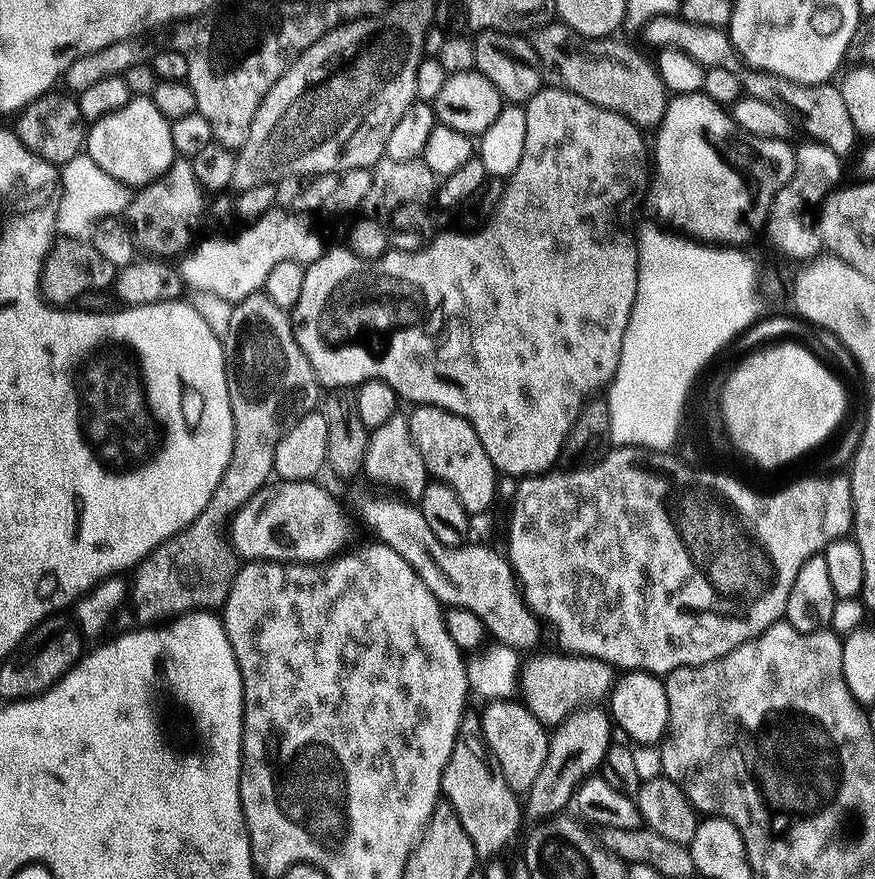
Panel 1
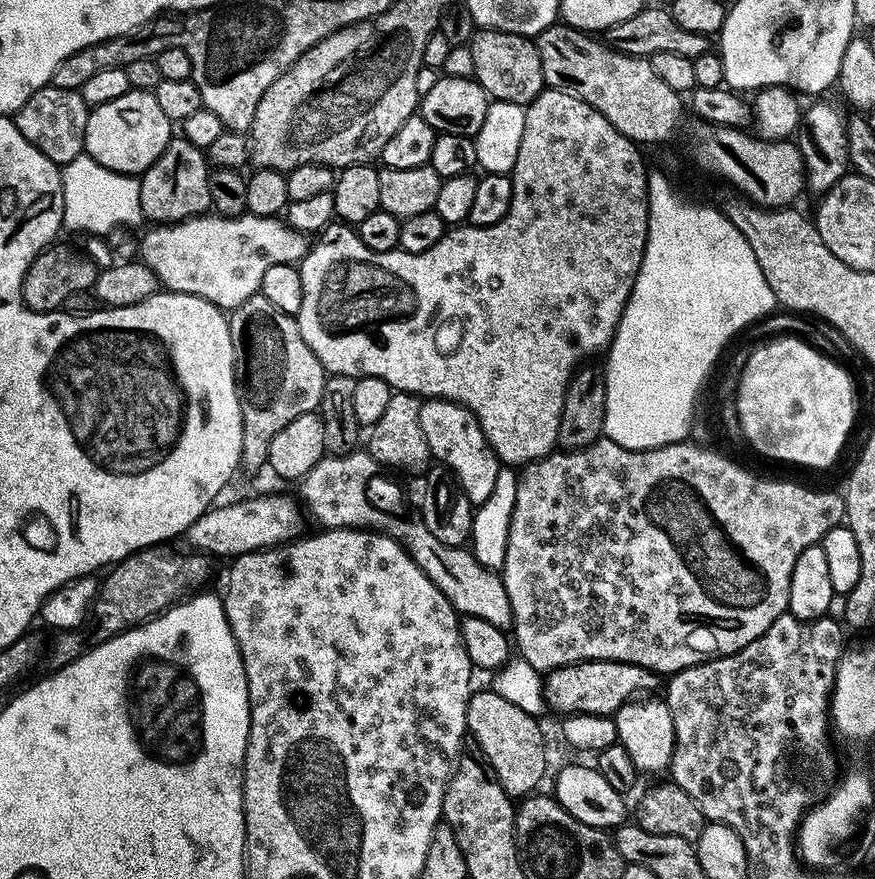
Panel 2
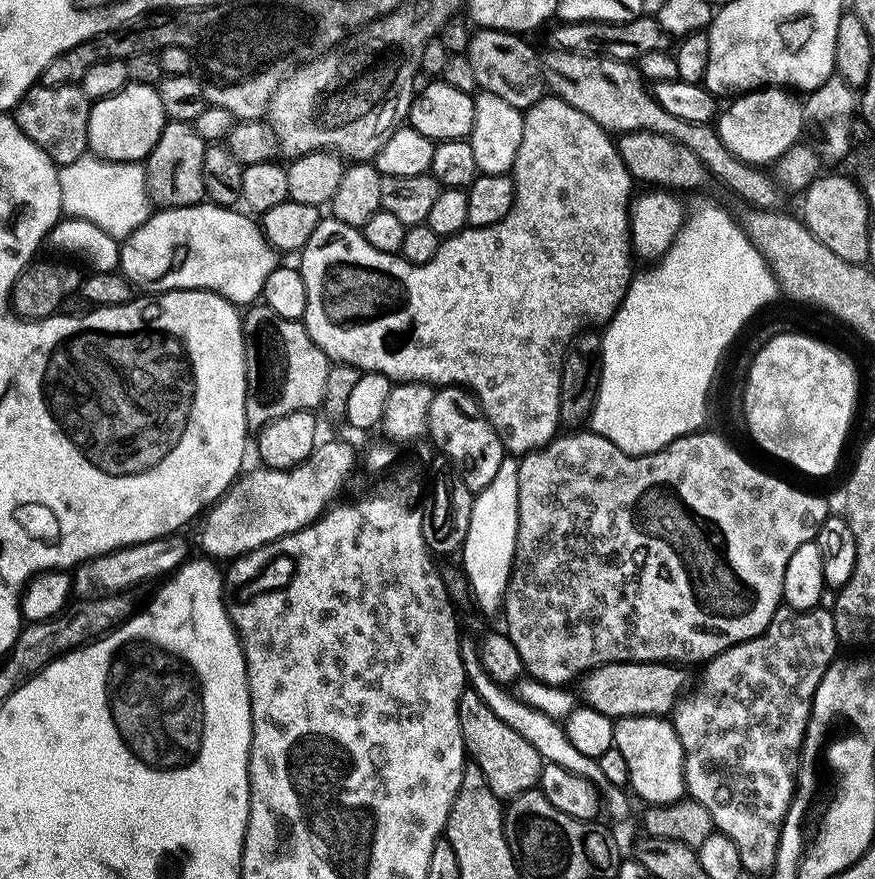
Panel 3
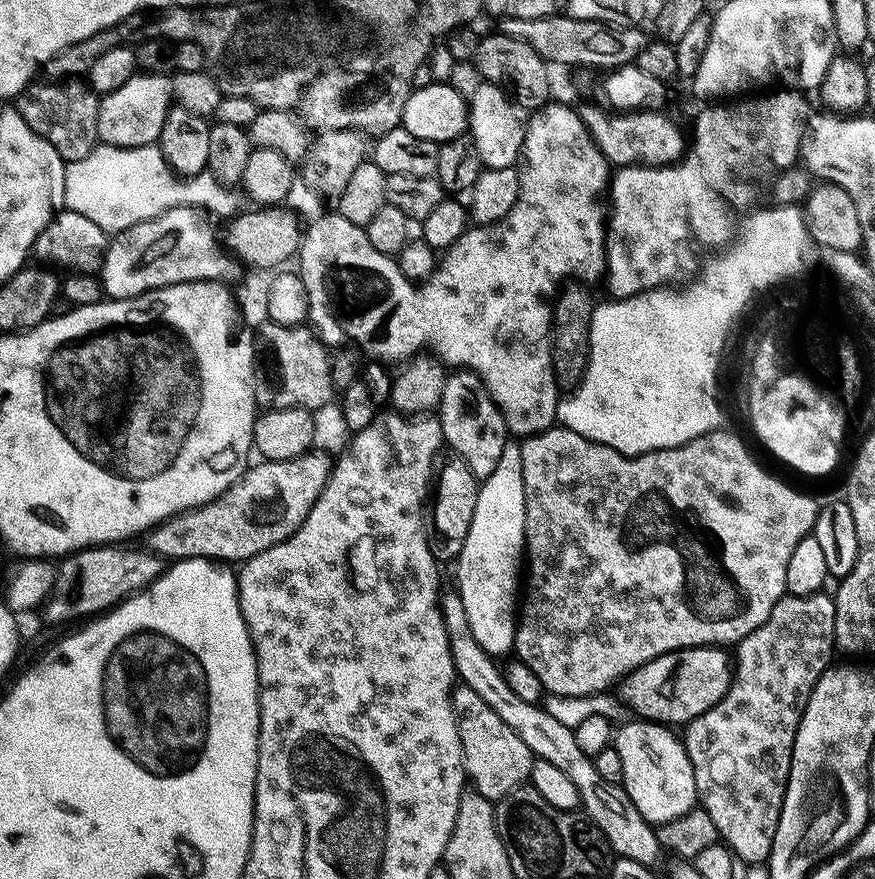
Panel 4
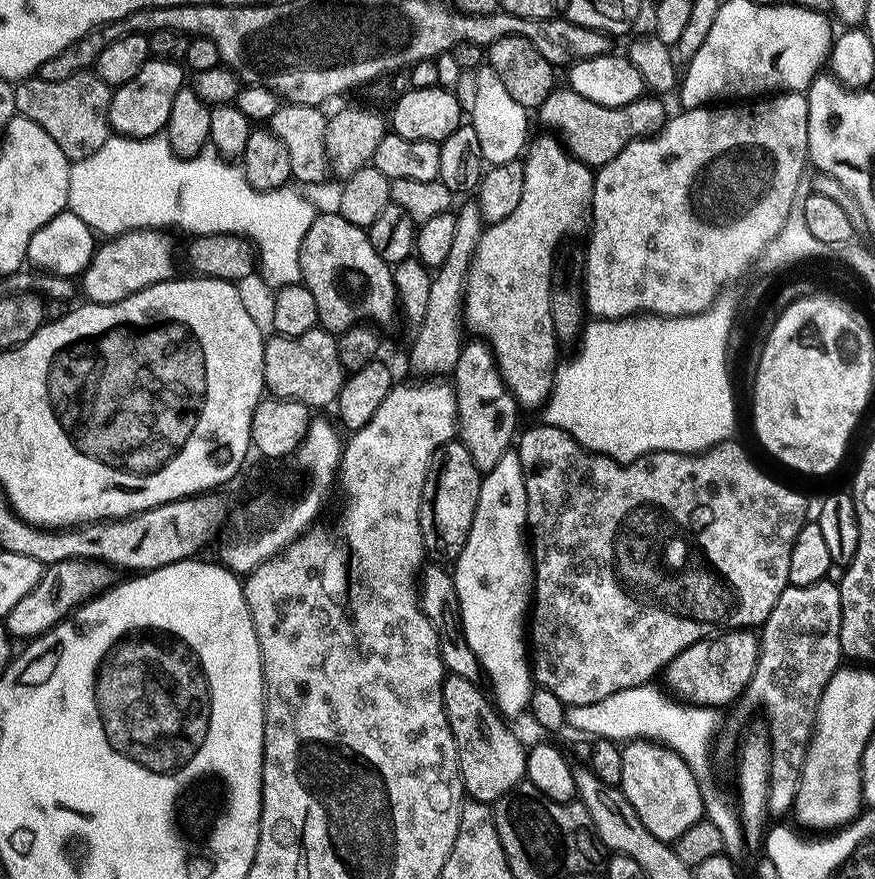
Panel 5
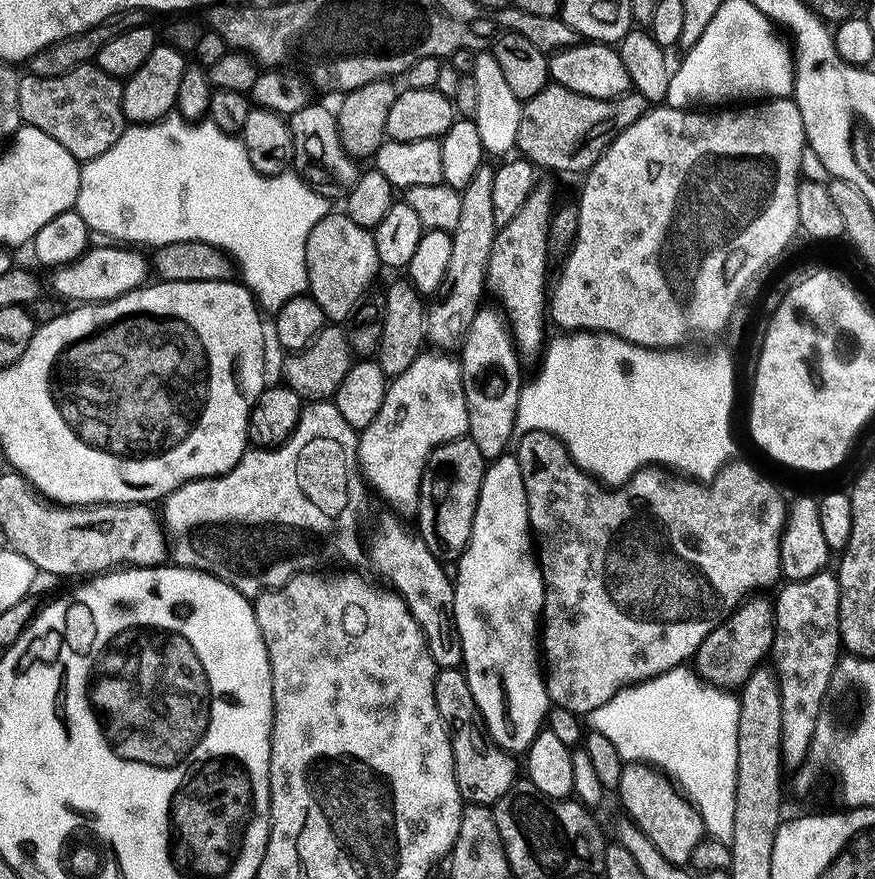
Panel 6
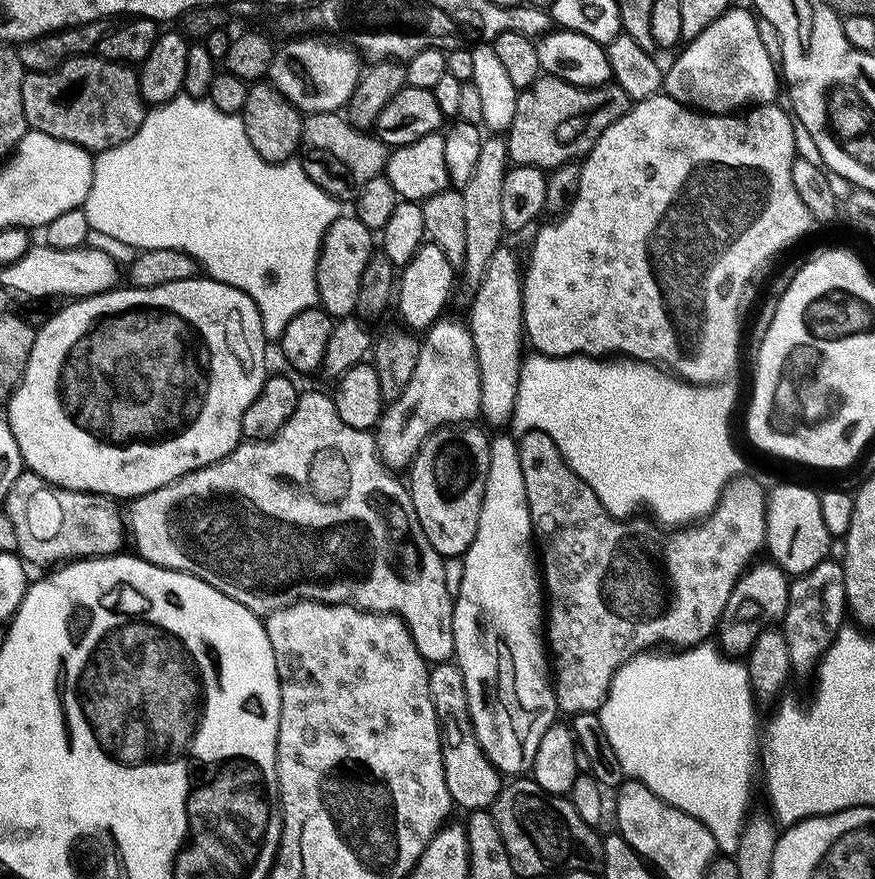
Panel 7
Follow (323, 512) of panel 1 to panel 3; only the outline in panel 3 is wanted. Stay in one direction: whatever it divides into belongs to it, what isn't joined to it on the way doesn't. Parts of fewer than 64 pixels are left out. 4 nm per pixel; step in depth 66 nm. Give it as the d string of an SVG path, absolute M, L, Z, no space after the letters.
M181 538L151 540L145 544L136 544L132 548L123 548L108 556L100 556L89 564L82 564L74 572L74 588L84 598L99 598L105 594L128 594L139 584L148 584L151 580L171 577L189 563L188 544Z

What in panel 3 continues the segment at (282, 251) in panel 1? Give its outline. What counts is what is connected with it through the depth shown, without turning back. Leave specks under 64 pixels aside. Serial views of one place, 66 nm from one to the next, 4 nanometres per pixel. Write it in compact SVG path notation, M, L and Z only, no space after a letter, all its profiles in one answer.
M205 202L198 206L190 206L189 208L165 208L152 214L148 221L145 222L141 228L137 229L132 236L128 237L120 245L120 267L118 269L119 275L123 276L133 289L142 291L144 294L163 294L166 292L213 292L222 298L226 298L231 304L237 306L252 306L263 297L264 283L266 278L270 278L270 274L274 274L274 270L281 267L282 256L277 252L271 244L268 243L264 237L263 227L259 223L256 224L251 220L251 215L243 216L240 210L235 207L220 207L211 202Z

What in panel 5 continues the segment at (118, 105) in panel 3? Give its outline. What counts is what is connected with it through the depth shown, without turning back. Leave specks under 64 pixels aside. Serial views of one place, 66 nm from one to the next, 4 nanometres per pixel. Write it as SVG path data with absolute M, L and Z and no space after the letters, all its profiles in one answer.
M149 60L142 74L126 86L115 89L110 110L113 133L132 140L150 139L161 135L170 122L170 110L174 110L174 98L186 87L185 69L169 60Z

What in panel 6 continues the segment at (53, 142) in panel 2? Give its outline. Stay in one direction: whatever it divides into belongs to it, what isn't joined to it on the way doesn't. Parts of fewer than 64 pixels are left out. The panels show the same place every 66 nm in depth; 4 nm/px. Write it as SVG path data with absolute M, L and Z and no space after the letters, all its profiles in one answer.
M95 63L78 66L78 70L70 70L70 74L62 74L62 78L21 75L18 106L22 106L22 118L27 127L42 130L42 134L50 134L54 142L70 150L70 154L74 154L74 158L81 162L89 162L106 154L119 139L123 138L124 131L130 124L124 113L124 84L115 80L110 74L106 74L106 70L96 67Z

